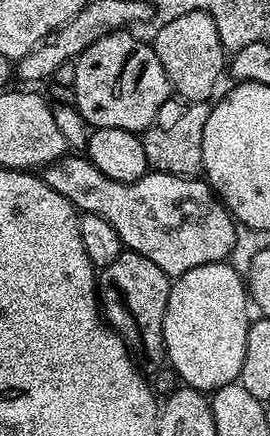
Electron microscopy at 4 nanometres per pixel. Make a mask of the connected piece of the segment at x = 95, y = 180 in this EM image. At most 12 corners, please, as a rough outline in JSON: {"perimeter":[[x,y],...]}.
{"perimeter":[[88,157],[45,183],[170,277],[228,260],[238,224],[204,178],[111,181]]}

